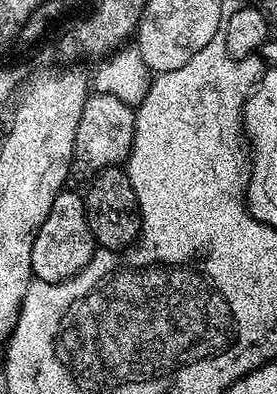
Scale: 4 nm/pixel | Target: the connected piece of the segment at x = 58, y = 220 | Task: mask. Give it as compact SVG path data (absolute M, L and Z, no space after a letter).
M64 189L59 192L53 201L53 209L49 209L49 217L45 217L45 225L37 229L37 237L33 241L31 274L35 279L46 283L60 283L79 275L81 269L89 265L97 250L95 238L89 229L84 196L71 190Z

